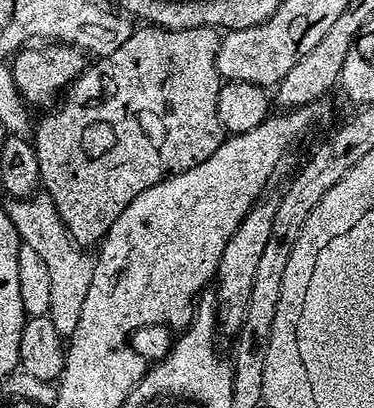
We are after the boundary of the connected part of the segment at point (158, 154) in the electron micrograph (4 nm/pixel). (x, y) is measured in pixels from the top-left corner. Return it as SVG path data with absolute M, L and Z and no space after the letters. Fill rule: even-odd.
M142 25L139 28L139 31L137 28L129 39L119 43L112 54L105 56L99 62L102 63L99 67L91 66L84 71L82 78L73 84L72 90L69 92L69 95L71 94L70 100L66 104L64 104L65 102L61 104L61 107L63 106L62 111L54 109L49 113L43 114L46 116L39 123L37 120L36 126L32 131L33 145L38 152L38 160L40 161L41 186L44 188L45 194L54 202L59 217L65 223L65 227L68 228L73 239L83 247L99 244L105 238L108 229L115 223L116 217L120 217L120 213L124 213L126 206L136 197L140 197L140 193L144 193L144 189L156 185L164 177L169 177L177 172L187 171L190 167L200 165L205 159L212 157L212 153L216 153L216 149L220 149L224 138L224 128L216 107L216 101L220 97L220 89L224 82L222 76L218 73L219 32L212 27L176 29L175 31L172 29L160 29L153 25ZM142 115L154 115L154 131L158 134L158 147L154 144L154 139L150 136L149 129L142 124Z

